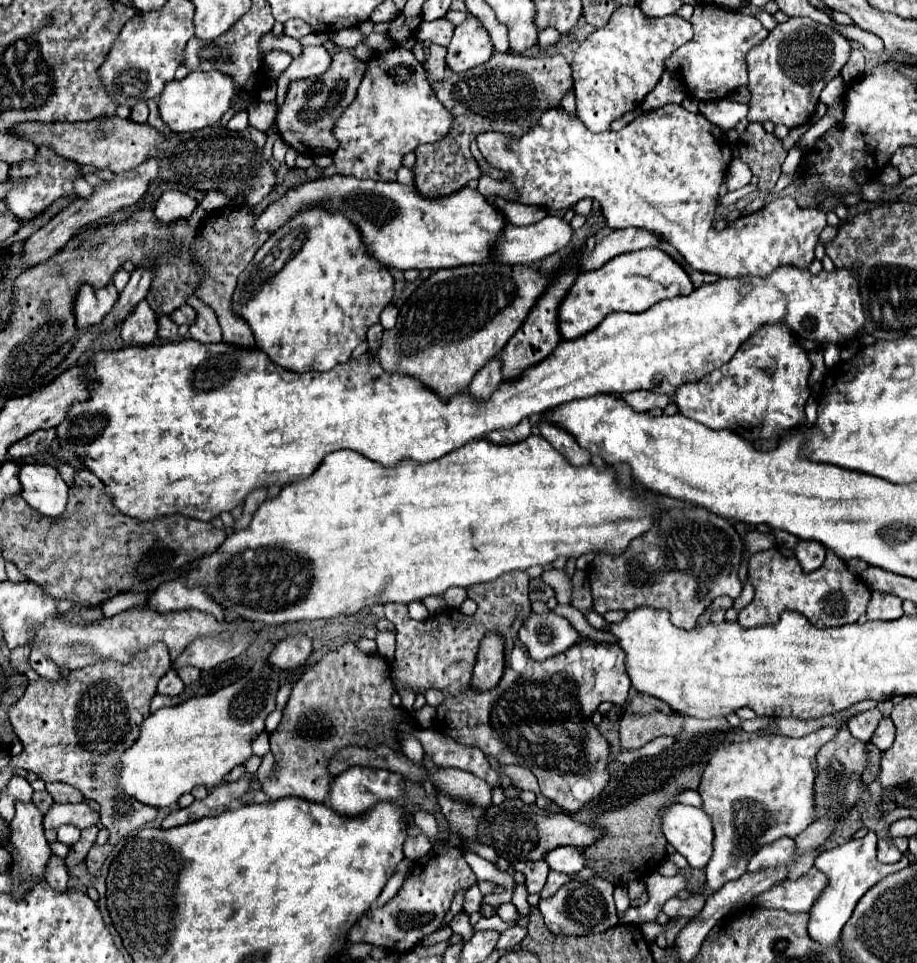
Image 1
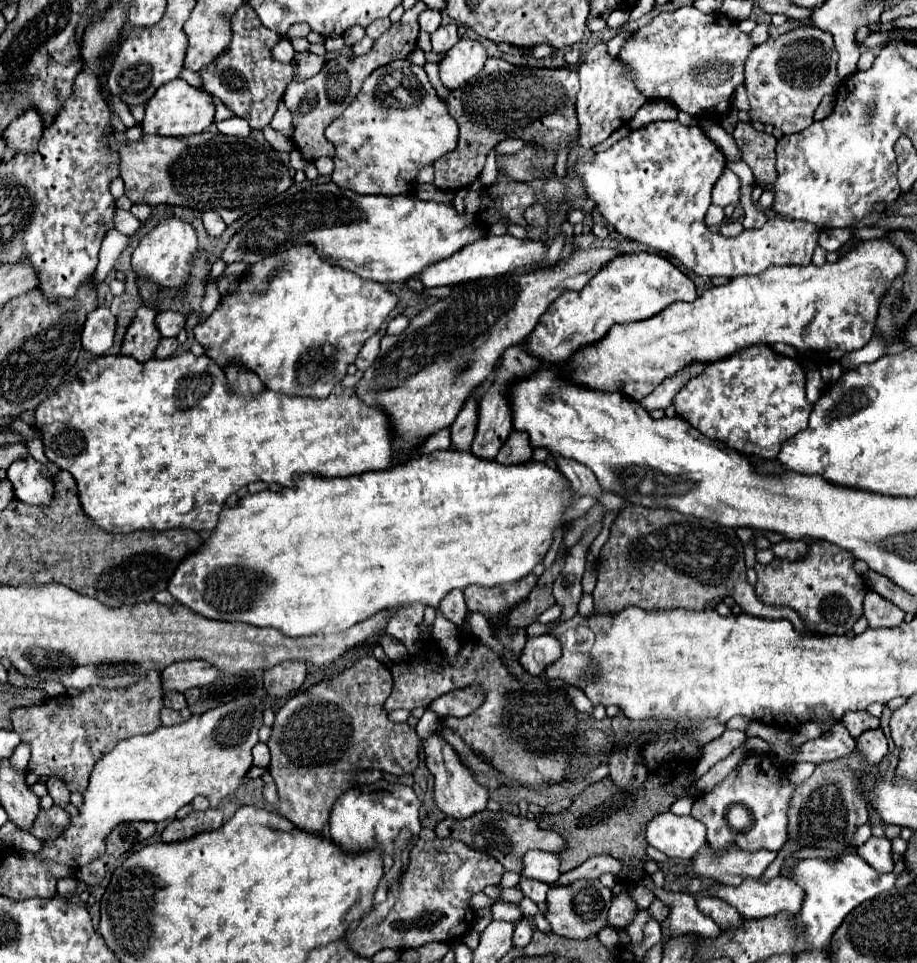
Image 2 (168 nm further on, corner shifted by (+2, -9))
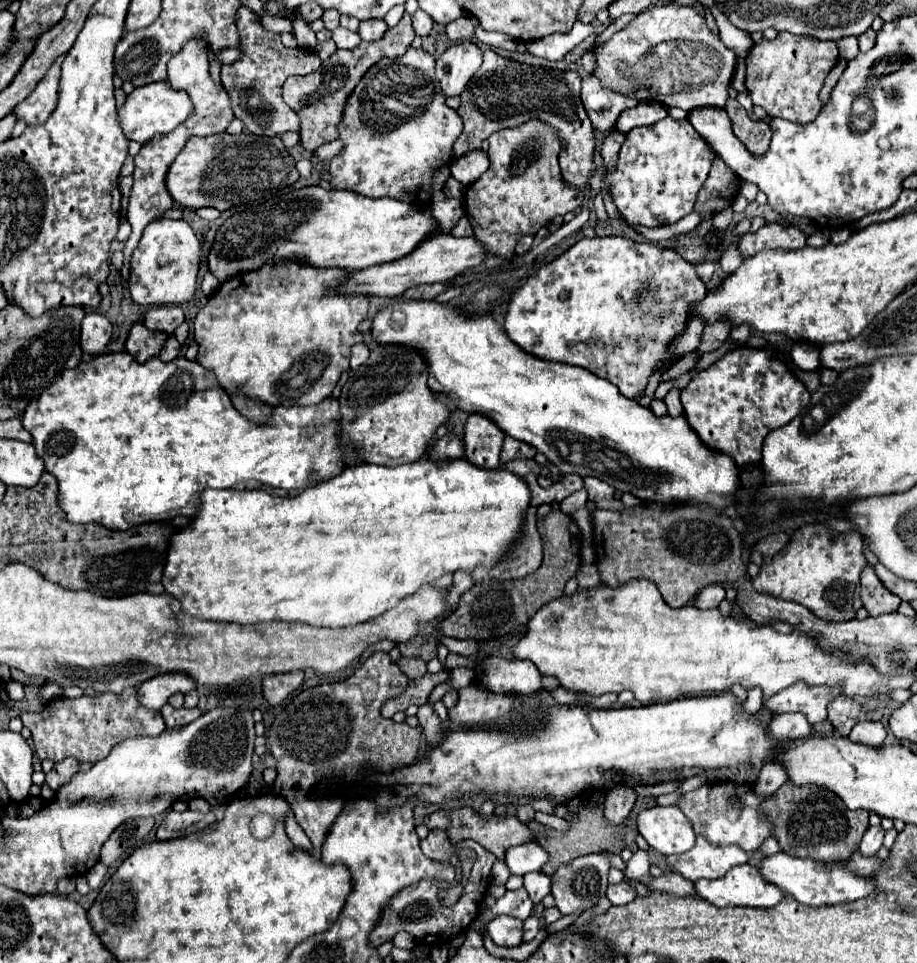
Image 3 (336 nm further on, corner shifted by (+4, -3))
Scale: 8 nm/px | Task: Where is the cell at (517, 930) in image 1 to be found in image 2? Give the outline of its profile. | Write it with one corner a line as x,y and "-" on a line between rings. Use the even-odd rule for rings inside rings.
521,919
515,927
515,935
513,935
513,943
515,947
527,947
531,943
533,937
533,929
529,925
529,919

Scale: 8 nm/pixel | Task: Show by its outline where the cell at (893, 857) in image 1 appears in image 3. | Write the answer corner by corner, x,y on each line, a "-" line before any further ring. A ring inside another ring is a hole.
869,827
859,843
859,853
863,857
875,857
877,851
883,847
883,827

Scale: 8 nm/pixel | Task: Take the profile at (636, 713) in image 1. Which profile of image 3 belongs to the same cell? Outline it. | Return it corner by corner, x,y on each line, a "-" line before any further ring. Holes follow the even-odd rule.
613,785
605,797
605,817
615,825
623,823
635,805
635,799
637,793
633,785

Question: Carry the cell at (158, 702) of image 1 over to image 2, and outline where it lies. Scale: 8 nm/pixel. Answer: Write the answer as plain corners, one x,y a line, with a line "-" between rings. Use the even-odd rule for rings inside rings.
163,707
163,711
161,711
161,721
163,721
163,725
183,723
183,721
187,721
189,717
191,717
189,709
185,709
185,711
175,711
175,709
167,709
167,707

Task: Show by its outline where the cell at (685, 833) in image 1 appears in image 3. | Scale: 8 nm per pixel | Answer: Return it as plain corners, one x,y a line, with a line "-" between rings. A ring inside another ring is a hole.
651,807
637,817
639,833
645,841
663,855
685,853
695,845
695,831
691,821
679,807

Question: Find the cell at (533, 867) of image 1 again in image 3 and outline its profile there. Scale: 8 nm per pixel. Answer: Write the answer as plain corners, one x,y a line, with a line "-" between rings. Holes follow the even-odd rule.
529,873
523,879
525,879
525,889
535,905
541,903
541,899
551,893
551,889
549,889
551,879
545,873

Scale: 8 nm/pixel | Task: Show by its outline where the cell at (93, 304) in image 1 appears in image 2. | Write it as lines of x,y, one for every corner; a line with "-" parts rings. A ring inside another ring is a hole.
97,307
87,315
85,329
81,333
83,349
93,355
103,355
113,345
115,317
107,307

